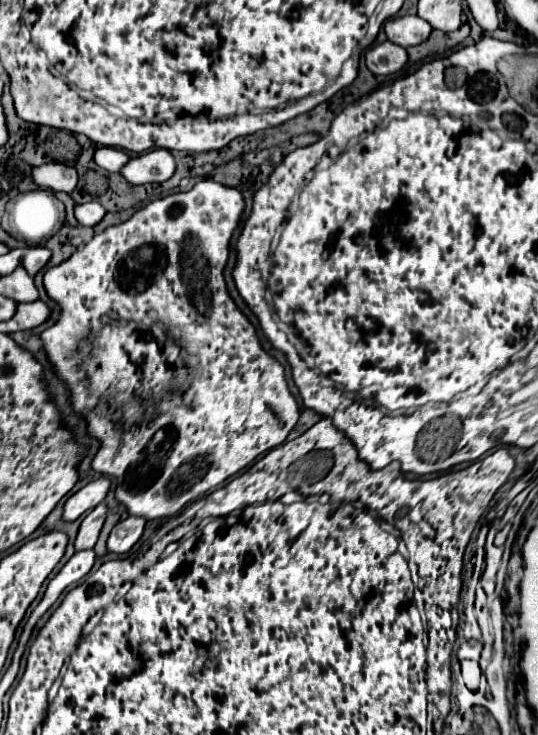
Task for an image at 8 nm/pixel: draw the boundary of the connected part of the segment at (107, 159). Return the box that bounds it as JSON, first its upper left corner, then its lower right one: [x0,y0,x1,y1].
[94,147,130,173]

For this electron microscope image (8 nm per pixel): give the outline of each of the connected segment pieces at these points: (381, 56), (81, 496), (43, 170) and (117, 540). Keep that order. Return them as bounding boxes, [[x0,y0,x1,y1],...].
[[366,41,406,75],[62,477,110,521],[30,161,78,193],[108,517,146,553]]

